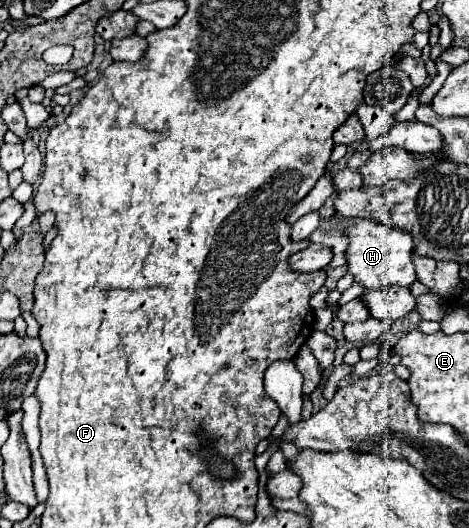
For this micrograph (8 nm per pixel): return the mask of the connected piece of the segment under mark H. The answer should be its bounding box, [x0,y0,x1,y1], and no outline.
[320,215,416,289]

